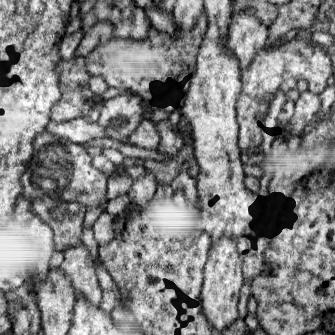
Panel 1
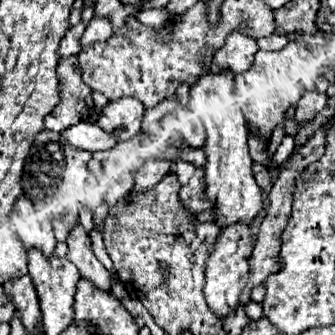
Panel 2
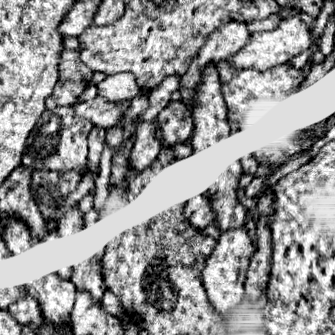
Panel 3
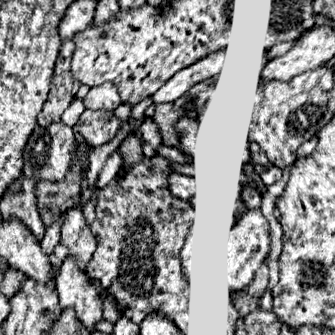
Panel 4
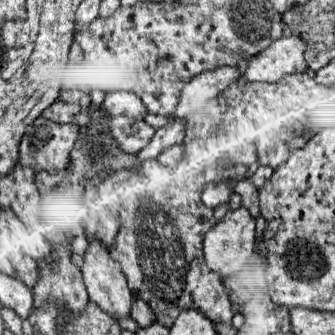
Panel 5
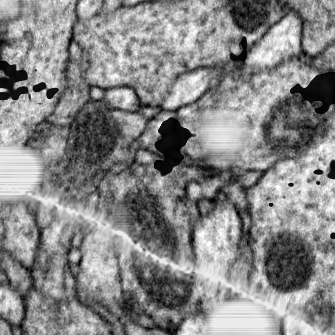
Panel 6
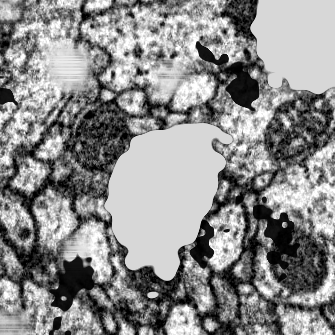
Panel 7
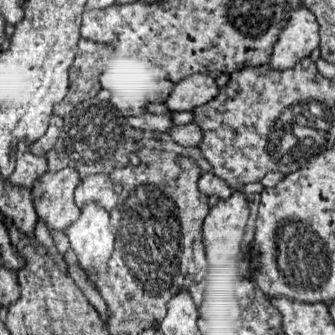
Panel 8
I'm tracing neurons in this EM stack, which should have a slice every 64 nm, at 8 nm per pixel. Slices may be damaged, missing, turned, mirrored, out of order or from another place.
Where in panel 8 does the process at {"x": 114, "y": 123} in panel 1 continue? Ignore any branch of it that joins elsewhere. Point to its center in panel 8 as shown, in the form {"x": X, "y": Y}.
{"x": 131, "y": 102}

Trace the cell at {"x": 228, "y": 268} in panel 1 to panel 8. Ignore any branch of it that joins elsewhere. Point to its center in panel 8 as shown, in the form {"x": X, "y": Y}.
{"x": 227, "y": 223}

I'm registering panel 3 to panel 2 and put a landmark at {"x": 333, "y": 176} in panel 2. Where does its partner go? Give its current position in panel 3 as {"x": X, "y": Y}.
{"x": 327, "y": 178}

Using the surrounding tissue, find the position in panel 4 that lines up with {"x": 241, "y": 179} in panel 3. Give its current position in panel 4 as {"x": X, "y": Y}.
{"x": 259, "y": 168}

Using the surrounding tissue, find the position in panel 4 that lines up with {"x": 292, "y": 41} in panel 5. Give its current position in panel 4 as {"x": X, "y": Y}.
{"x": 325, "y": 28}

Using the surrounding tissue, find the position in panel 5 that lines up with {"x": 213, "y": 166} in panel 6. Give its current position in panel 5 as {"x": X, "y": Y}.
{"x": 233, "y": 164}

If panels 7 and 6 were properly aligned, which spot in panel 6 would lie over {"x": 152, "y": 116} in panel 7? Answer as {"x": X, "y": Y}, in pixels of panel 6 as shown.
{"x": 144, "y": 113}

